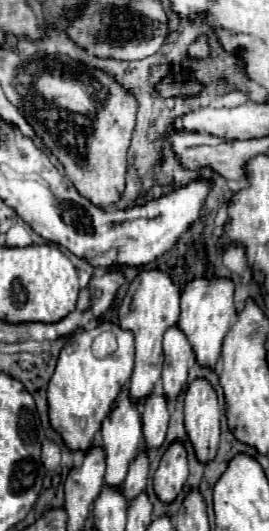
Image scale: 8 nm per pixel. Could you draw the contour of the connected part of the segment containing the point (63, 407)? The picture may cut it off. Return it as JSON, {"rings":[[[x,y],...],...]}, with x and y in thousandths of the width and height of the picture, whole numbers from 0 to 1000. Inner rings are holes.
{"rings":[[[372,608],[349,620],[275,627],[245,642],[178,725],[178,774],[193,804],[230,819],[238,834],[268,849],[283,846],[327,849],[349,838],[357,815],[372,812],[387,785],[416,774],[431,744],[491,706],[491,687],[498,687],[498,631],[491,623],[468,623],[431,608]],[[394,620],[416,620],[431,627],[439,657],[409,672],[357,676],[335,653],[349,635]]]}

